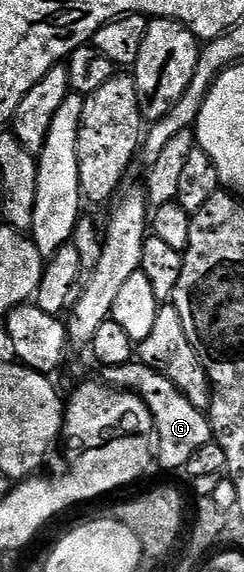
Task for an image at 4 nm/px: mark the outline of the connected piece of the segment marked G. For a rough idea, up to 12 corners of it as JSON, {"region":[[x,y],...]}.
{"region":[[133,360],[103,371],[107,385],[150,408],[154,458],[183,471],[213,441],[205,411],[166,376]]}

